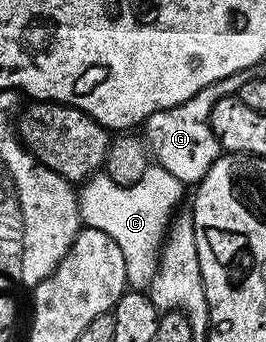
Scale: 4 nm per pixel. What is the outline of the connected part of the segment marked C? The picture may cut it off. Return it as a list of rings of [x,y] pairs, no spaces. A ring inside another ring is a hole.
[[[159,165],[149,166],[145,175],[141,177],[139,184],[133,187],[116,184],[107,177],[92,177],[79,188],[78,213],[87,226],[106,233],[116,242],[118,249],[122,249],[124,264],[128,270],[127,282],[132,285],[148,285],[151,284],[158,266],[158,248],[161,246],[174,218],[172,210],[179,205],[184,191],[186,191],[185,184]]]

